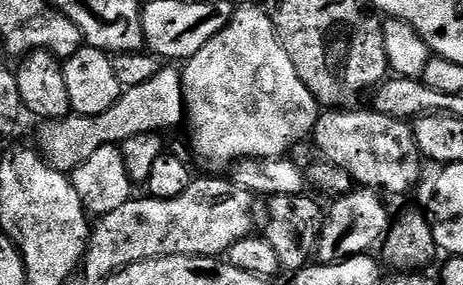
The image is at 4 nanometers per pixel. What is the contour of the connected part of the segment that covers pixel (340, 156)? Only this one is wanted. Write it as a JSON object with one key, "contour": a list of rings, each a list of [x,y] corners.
{"contour":[[[351,107],[349,109],[330,109],[318,114],[318,122],[312,130],[312,142],[322,152],[325,162],[340,167],[348,174],[351,182],[367,189],[388,193],[406,193],[422,177],[424,158],[414,138],[414,130],[406,121],[398,121],[395,117],[380,115],[369,108]]]}

